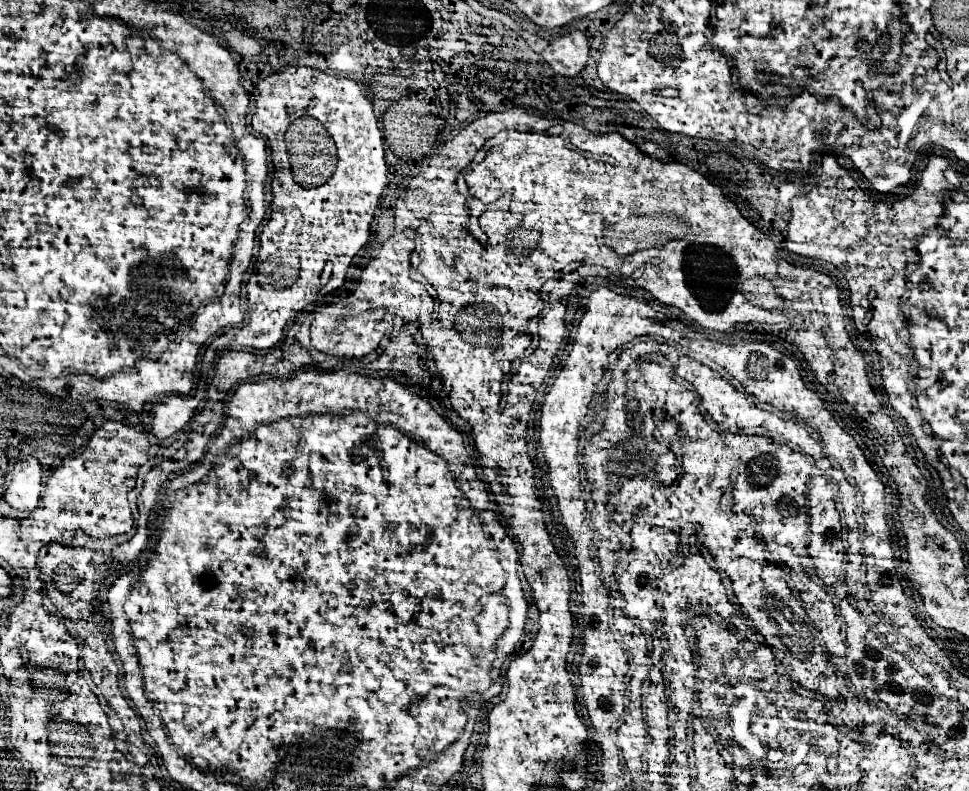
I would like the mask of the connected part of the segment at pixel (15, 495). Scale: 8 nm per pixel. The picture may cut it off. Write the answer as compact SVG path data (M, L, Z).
M34 456L18 460L12 482L4 492L4 500L16 510L32 510L38 506L42 490L42 466Z

